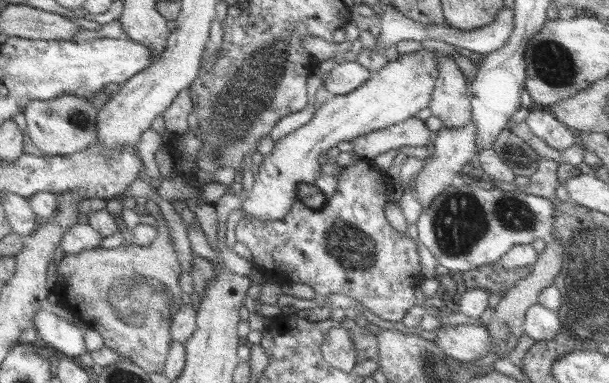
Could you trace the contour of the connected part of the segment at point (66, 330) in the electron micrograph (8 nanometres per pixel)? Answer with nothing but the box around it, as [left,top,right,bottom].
[34,307,89,359]

